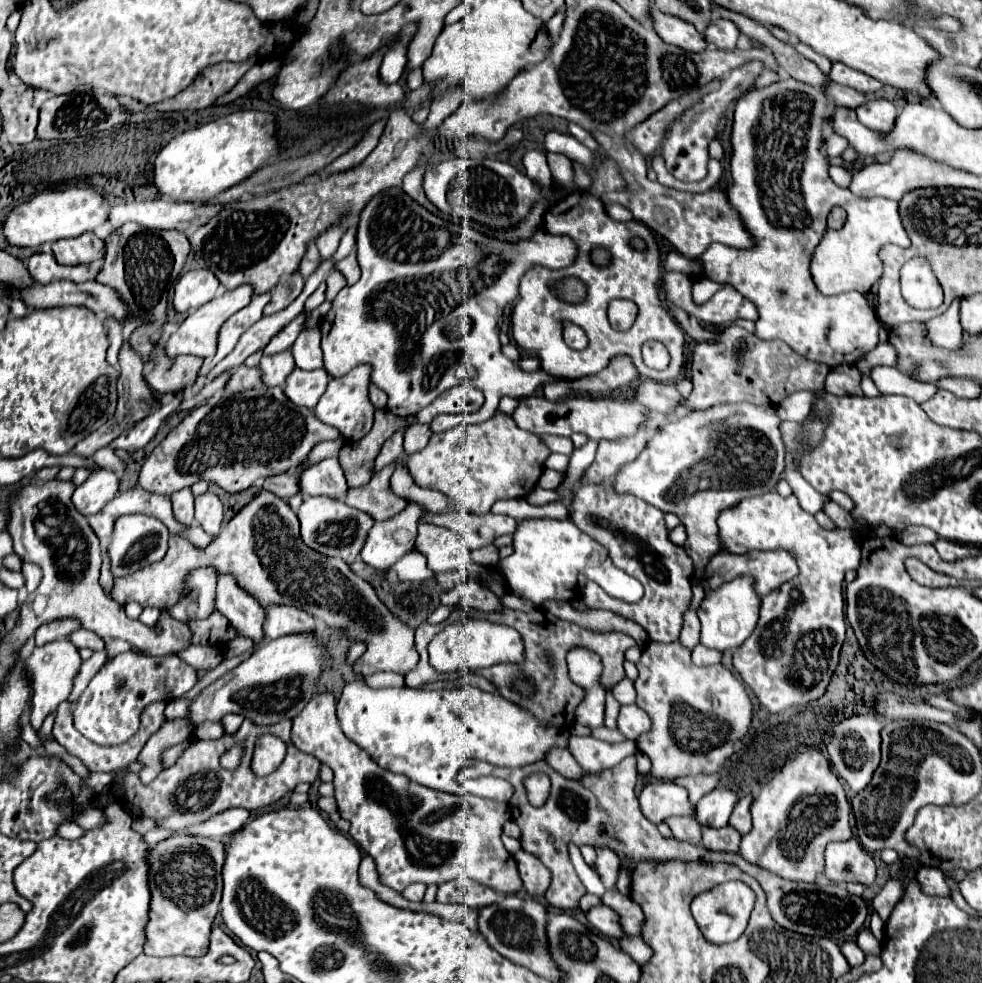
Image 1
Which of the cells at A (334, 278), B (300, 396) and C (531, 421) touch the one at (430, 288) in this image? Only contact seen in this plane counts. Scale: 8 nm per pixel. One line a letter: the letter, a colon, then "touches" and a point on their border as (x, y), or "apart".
A: touches (339, 292)
B: touches (325, 388)
C: touches (526, 396)

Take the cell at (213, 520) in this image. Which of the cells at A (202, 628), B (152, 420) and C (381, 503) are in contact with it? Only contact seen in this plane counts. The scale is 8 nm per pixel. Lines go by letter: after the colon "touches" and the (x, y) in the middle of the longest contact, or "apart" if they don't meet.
A: apart
B: apart
C: apart

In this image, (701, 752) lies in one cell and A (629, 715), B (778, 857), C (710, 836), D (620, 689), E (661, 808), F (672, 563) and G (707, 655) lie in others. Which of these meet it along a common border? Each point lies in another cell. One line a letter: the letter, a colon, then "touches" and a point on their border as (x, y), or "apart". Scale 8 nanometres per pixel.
A: touches (649, 716)
B: apart
C: apart
D: touches (635, 692)
E: touches (665, 780)
F: touches (664, 642)
G: touches (700, 665)

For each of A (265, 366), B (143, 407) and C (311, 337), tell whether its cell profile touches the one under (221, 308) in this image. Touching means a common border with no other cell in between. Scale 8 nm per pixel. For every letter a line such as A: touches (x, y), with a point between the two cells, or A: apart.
A: apart
B: apart
C: apart

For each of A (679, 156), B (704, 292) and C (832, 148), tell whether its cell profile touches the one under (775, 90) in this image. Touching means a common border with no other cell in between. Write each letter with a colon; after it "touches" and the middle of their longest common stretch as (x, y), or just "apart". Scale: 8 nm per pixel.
A: touches (743, 94)
B: touches (713, 280)
C: touches (822, 142)

